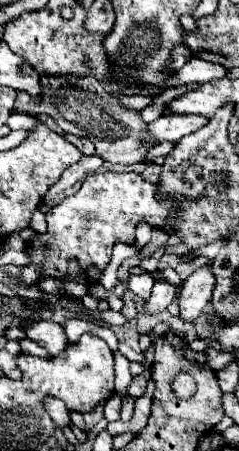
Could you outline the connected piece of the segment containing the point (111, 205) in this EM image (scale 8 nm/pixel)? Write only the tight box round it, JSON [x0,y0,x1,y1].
[22,172,172,284]

